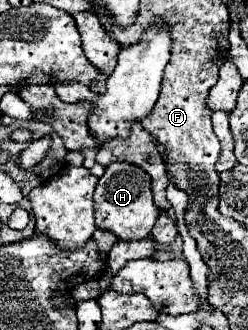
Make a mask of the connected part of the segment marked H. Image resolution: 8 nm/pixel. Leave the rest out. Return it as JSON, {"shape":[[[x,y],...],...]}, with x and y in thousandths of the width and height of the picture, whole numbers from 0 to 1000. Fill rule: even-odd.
{"shape":[[[456,494],[423,512],[415,536],[391,555],[375,609],[383,609],[391,694],[440,700],[488,730],[560,730],[560,724],[601,718],[601,706],[649,645],[617,621],[601,530],[585,530],[585,518],[569,518],[552,500],[520,500],[520,494]]]}

